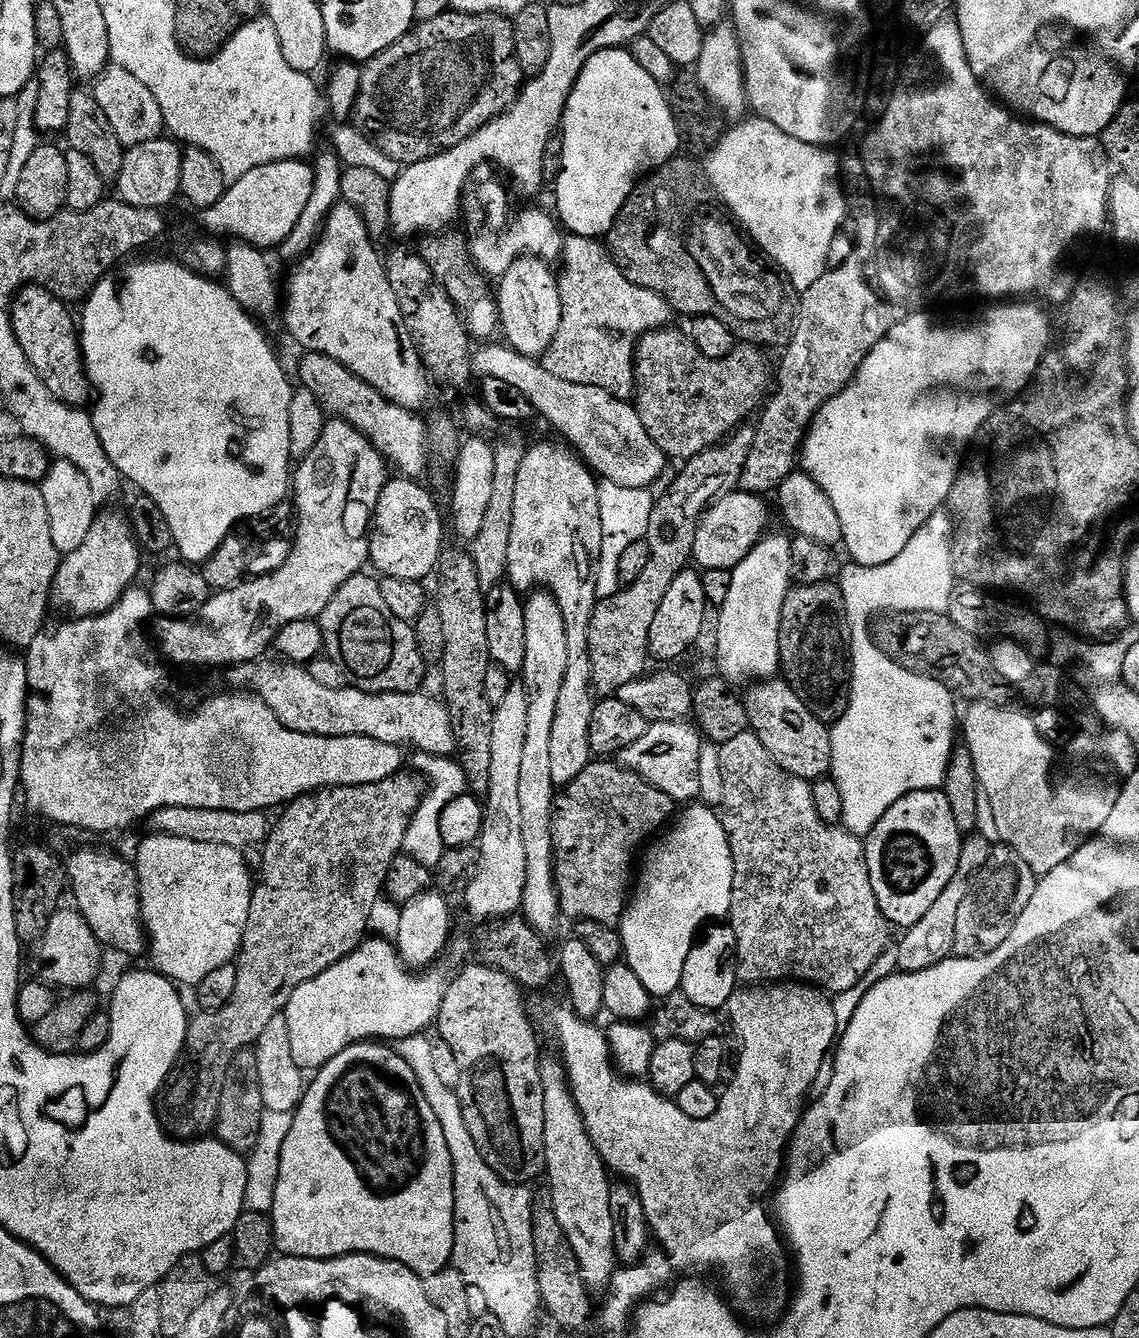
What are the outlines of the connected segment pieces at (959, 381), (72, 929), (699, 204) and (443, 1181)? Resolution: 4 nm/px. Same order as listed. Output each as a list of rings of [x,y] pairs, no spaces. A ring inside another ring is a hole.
[[[996,302],[988,308],[984,313],[981,314],[977,320],[972,320],[969,324],[960,324],[955,328],[952,324],[939,324],[932,316],[920,316],[924,314],[908,314],[905,320],[900,320],[896,325],[889,327],[885,331],[884,339],[880,340],[873,346],[873,348],[868,351],[868,356],[862,362],[862,366],[857,370],[855,376],[844,385],[844,388],[840,392],[836,393],[836,396],[830,398],[822,407],[818,410],[818,414],[812,420],[812,425],[808,427],[808,434],[804,437],[804,443],[802,445],[802,468],[803,471],[808,473],[810,478],[814,478],[814,482],[818,482],[818,486],[826,494],[826,498],[830,498],[830,503],[834,506],[834,511],[838,514],[838,522],[842,522],[842,534],[840,539],[842,541],[842,548],[845,548],[849,552],[851,559],[855,563],[861,564],[864,567],[874,567],[882,566],[884,563],[890,562],[891,559],[896,558],[900,552],[906,547],[906,544],[915,532],[922,527],[923,522],[926,521],[932,514],[937,510],[943,509],[948,503],[948,495],[950,490],[954,486],[956,481],[956,473],[960,471],[960,466],[962,463],[962,457],[965,455],[966,449],[975,441],[977,434],[980,432],[980,427],[983,426],[994,413],[996,413],[997,408],[1008,403],[1009,400],[1015,400],[1019,397],[1020,393],[1032,383],[1033,376],[1036,375],[1037,369],[1040,368],[1041,361],[1044,360],[1046,353],[1049,351],[1048,343],[1052,340],[1052,320],[1048,317],[1049,309],[1047,307],[1041,306],[1036,302]]]
[[[61,907],[52,915],[35,948],[39,979],[50,986],[64,988],[60,990],[88,990],[100,976],[101,942],[75,907]]]
[[[677,154],[672,159],[656,169],[655,172],[645,175],[643,179],[637,183],[637,186],[631,194],[626,198],[626,202],[622,206],[622,210],[616,216],[616,221],[612,223],[612,229],[609,230],[606,237],[606,247],[612,254],[612,260],[623,270],[624,276],[630,282],[634,282],[634,286],[645,288],[651,292],[657,292],[665,302],[672,307],[673,313],[682,314],[681,317],[690,316],[713,316],[722,322],[726,322],[726,326],[731,330],[732,335],[737,341],[755,344],[757,346],[765,346],[771,340],[776,340],[780,336],[780,331],[784,328],[784,323],[795,317],[798,312],[798,292],[792,287],[788,281],[788,276],[779,268],[776,263],[768,256],[764,255],[755,243],[738,227],[735,220],[732,219],[727,208],[720,202],[719,196],[712,191],[711,184],[708,183],[708,176],[704,173],[701,161],[687,160],[684,154]]]
[[[357,1042],[349,1044],[348,1047],[342,1049],[338,1054],[334,1054],[334,1058],[327,1060],[313,1075],[316,1077],[313,1080],[311,1077],[310,1083],[305,1087],[304,1097],[300,1099],[300,1106],[291,1117],[291,1120],[293,1120],[292,1125],[288,1128],[288,1137],[285,1138],[284,1145],[281,1146],[280,1153],[278,1153],[280,1169],[276,1179],[274,1206],[270,1213],[274,1229],[274,1240],[278,1245],[279,1251],[285,1256],[301,1256],[302,1258],[314,1258],[315,1260],[334,1260],[337,1256],[347,1256],[349,1254],[382,1256],[385,1260],[397,1260],[399,1264],[406,1266],[411,1272],[415,1272],[417,1276],[423,1278],[429,1276],[431,1272],[437,1272],[452,1264],[452,1247],[454,1246],[454,1170],[450,1162],[450,1146],[446,1146],[446,1134],[442,1134],[442,1125],[439,1124],[438,1118],[434,1118],[434,1110],[430,1110],[430,1102],[426,1102],[426,1094],[422,1090],[414,1070],[410,1070],[410,1066],[404,1061],[404,1057],[400,1055],[395,1047],[387,1048],[386,1045],[380,1043],[384,1042]]]

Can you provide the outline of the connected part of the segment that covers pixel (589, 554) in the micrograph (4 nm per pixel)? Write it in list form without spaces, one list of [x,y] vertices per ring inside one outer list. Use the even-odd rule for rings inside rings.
[[[536,444],[533,448],[531,445],[524,453],[522,466],[518,466],[506,573],[507,583],[521,594],[536,589],[551,592],[566,624],[568,665],[562,692],[558,694],[558,710],[554,710],[554,728],[550,733],[550,778],[556,786],[578,778],[594,756],[589,740],[594,689],[588,634],[592,611],[598,603],[594,561],[602,542],[598,502],[600,484],[579,455],[560,444]]]

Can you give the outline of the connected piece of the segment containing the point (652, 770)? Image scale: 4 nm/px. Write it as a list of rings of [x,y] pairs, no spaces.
[[[678,720],[649,723],[642,738],[618,752],[618,760],[630,771],[637,772],[643,780],[650,782],[650,786],[662,790],[662,794],[674,802],[692,802],[697,799],[700,791],[698,754],[701,743],[701,733],[691,723]]]

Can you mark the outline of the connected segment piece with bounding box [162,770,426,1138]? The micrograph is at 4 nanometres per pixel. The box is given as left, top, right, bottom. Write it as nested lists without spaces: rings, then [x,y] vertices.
[[[401,770],[382,782],[341,784],[315,794],[298,796],[279,813],[280,821],[269,827],[262,845],[264,853],[260,856],[260,876],[258,872],[250,898],[250,914],[246,918],[240,951],[234,961],[238,974],[234,994],[230,994],[230,1000],[221,1008],[212,1012],[197,1011],[197,1016],[195,1013],[189,1019],[184,1039],[187,1055],[172,1069],[163,1089],[162,1104],[168,1107],[168,1113],[163,1113],[162,1120],[169,1133],[180,1138],[192,1138],[207,1133],[204,1131],[215,1125],[218,1102],[222,1098],[220,1082],[232,1055],[255,1045],[266,1028],[266,1022],[283,1009],[285,997],[298,985],[313,980],[331,964],[339,962],[365,935],[363,932],[368,928],[371,904],[382,896],[382,881],[388,864],[403,849],[405,832],[425,789],[425,781],[419,775]]]

